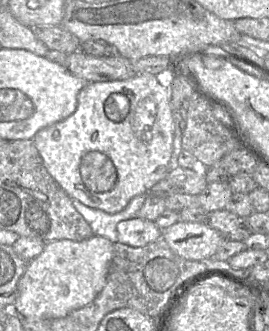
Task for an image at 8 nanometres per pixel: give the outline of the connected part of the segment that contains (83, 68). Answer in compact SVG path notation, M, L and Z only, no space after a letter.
M77 50L68 55L66 68L87 83L125 80L135 75L132 61L118 54L95 57Z

